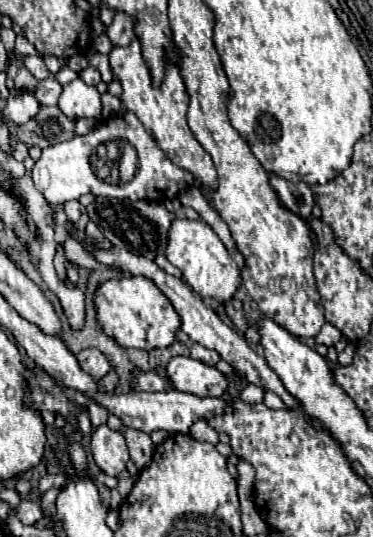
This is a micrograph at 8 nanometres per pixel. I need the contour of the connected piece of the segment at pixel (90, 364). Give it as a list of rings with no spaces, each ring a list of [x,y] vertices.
[[[96,348],[82,350],[76,358],[78,358],[78,364],[82,366],[82,370],[88,372],[96,380],[100,380],[104,374],[108,374],[108,370],[112,370],[112,364],[108,362],[108,358]]]

